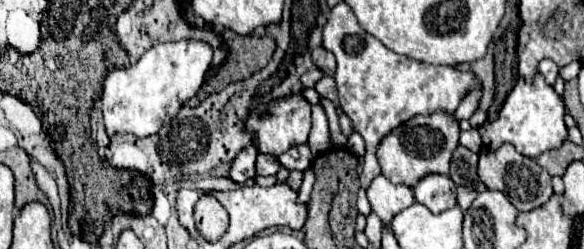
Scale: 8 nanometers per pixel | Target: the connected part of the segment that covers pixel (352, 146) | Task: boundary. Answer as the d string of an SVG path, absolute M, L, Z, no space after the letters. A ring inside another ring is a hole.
M353 132L348 137L346 149L359 158L362 158L365 154L365 143L361 135L357 132Z

